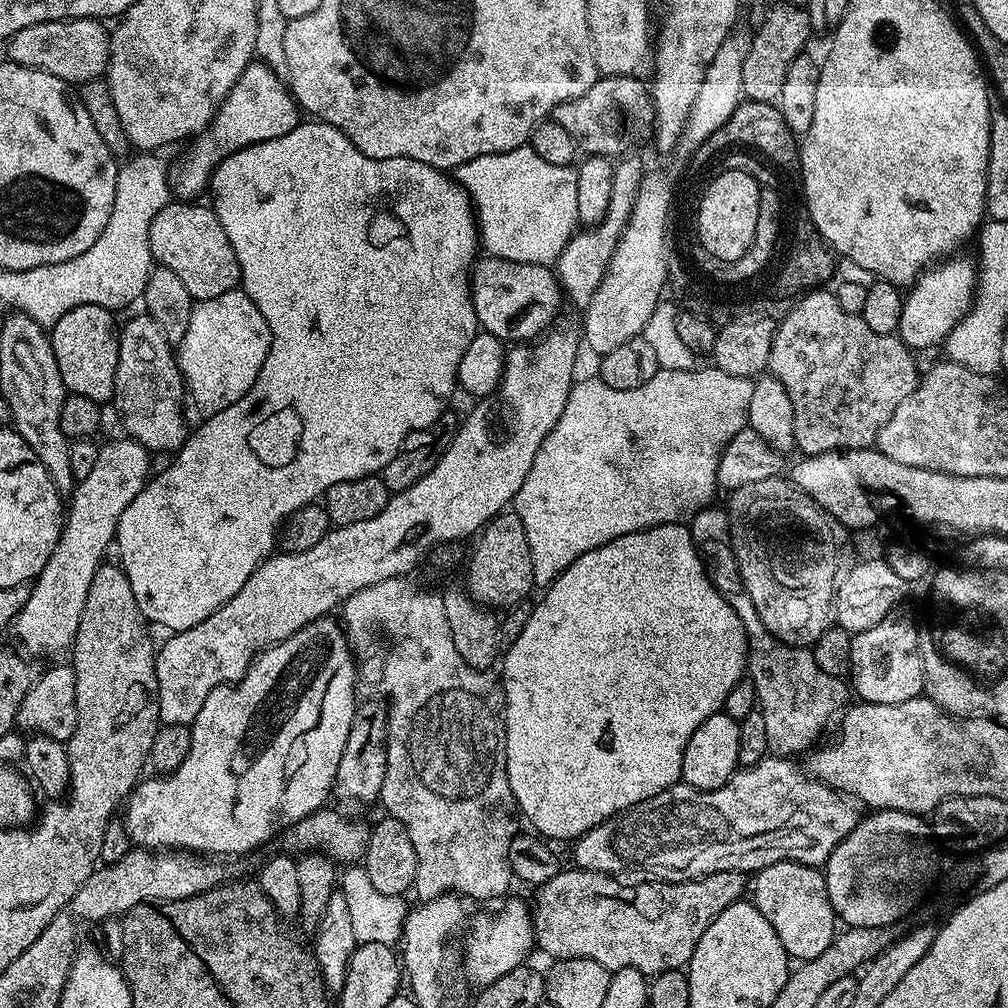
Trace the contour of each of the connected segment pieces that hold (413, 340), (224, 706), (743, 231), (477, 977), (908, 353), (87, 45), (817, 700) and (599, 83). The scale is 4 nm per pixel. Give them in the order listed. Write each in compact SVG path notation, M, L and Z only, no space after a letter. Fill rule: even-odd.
M307 122L297 124L294 130L290 130L290 134L282 134L273 140L263 140L261 144L251 144L237 152L229 152L217 164L216 171L212 173L211 207L216 209L216 217L218 222L222 222L222 230L226 230L226 238L230 238L230 246L234 246L234 254L238 258L238 266L240 267L242 291L250 297L254 306L258 306L262 318L266 318L266 322L270 326L272 349L266 354L266 362L262 362L262 370L258 370L258 378L254 382L254 386L250 386L250 390L246 394L242 394L242 398L238 398L238 402L234 402L234 406L226 406L226 410L211 413L205 419L208 421L197 432L195 429L184 441L180 451L171 457L172 465L169 468L162 469L160 473L157 471L144 485L144 488L138 494L138 498L134 498L134 502L130 502L130 506L126 506L126 510L122 510L122 518L116 527L115 538L118 548L120 544L119 563L123 567L126 578L130 578L130 586L134 586L134 602L138 602L138 610L142 610L145 620L152 626L161 624L162 627L168 628L169 633L181 632L190 626L198 626L198 622L210 618L210 614L214 614L214 610L218 610L223 604L230 602L230 598L234 598L234 594L238 594L238 590L242 590L242 586L246 586L246 578L250 578L250 574L254 574L256 567L263 560L267 560L269 556L273 555L272 532L279 533L288 517L295 514L299 508L319 501L324 493L330 490L330 486L334 486L338 482L350 482L358 479L361 475L374 476L383 473L384 467L404 448L404 440L411 432L431 429L434 421L443 412L449 411L448 399L451 398L452 391L455 393L458 388L456 382L458 362L462 358L466 346L470 346L470 342L475 338L478 331L474 306L472 305L469 276L470 269L478 256L478 253L476 253L476 248L478 252L478 225L476 213L472 207L472 199L465 192L464 187L453 179L447 171L434 166L426 166L426 162L414 162L414 158L382 158L381 160L370 158L358 151L334 126L323 122L308 123L312 124L307 124Z
M321 618L310 622L302 630L298 630L290 638L286 638L282 642L278 642L272 648L266 648L263 652L257 655L253 660L252 665L246 670L246 674L242 679L237 680L235 684L223 684L221 688L216 688L206 698L206 702L202 702L202 710L198 710L198 718L193 720L190 727L192 729L192 741L190 742L190 754L186 754L184 761L174 769L173 772L167 774L153 775L153 780L144 778L137 783L133 788L131 796L126 801L126 811L123 813L122 819L124 825L128 828L128 837L132 840L133 845L143 846L148 850L187 850L193 854L211 854L216 858L224 858L220 856L244 856L247 852L252 851L258 847L259 844L264 844L271 838L275 832L291 829L292 825L299 822L302 818L309 816L311 812L319 812L321 808L325 807L327 798L329 799L330 793L333 791L336 775L338 774L338 762L342 762L342 750L346 750L346 738L350 738L350 722L354 722L354 714L356 713L356 706L358 697L356 697L356 668L358 672L358 664L354 659L354 653L348 643L348 637L341 625L332 621L332 618Z
M720 170L717 173L704 192L708 198L705 212L696 208L694 215L699 219L704 244L712 253L721 258L742 258L752 243L752 232L757 229L759 194L762 186L750 174L741 170Z
M505 899L493 916L480 916L473 924L471 921L467 925L466 935L463 937L464 948L462 944L462 968L463 971L464 968L468 971L469 978L478 984L477 986L485 986L502 978L523 965L528 960L527 956L534 952L532 909L527 903L512 899Z
M809 290L803 293L795 301L795 304L792 305L786 316L780 320L777 332L772 334L772 349L770 350L770 362L767 367L767 371L775 376L778 382L782 382L782 386L786 386L786 394L790 394L790 402L794 406L794 438L796 439L796 448L799 451L802 450L801 453L804 456L817 456L827 452L845 452L846 450L873 447L878 434L882 430L882 426L886 426L886 422L890 422L890 416L894 414L894 410L898 410L900 403L920 383L922 372L921 369L916 369L916 360L912 356L915 356L913 349L909 348L900 339L899 335L874 334L874 330L870 330L870 326L866 326L866 322L861 316L846 314L846 310L842 310L842 306L838 306L838 298L835 291Z
M87 16L77 20L55 20L54 22L38 22L34 26L26 26L18 30L13 36L8 37L7 59L13 64L21 64L34 70L42 70L46 74L54 74L62 82L70 86L82 86L91 80L101 79L108 71L108 55L112 49L110 43L110 32L103 28L99 19Z
M737 583L734 590L726 590L724 597L734 614L738 614L748 640L746 676L754 682L758 710L766 722L768 752L785 758L796 758L799 752L807 753L821 739L819 736L831 722L832 715L834 720L849 703L849 685L843 679L818 670L818 662L814 662L814 654L807 647L783 644L777 636L770 634L762 618L758 618L758 610L754 610L754 602L750 602L744 584Z
M635 75L599 77L586 94L556 106L552 111L551 119L564 127L566 132L570 134L570 138L574 139L577 151L583 155L619 157L631 149L629 147L632 142L638 142L647 135L649 137L654 128L655 109L651 105L649 87L646 82L644 84L637 78Z

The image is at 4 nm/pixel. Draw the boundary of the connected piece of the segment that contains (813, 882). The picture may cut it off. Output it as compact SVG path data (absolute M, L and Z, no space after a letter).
M783 860L764 868L753 880L755 882L752 902L770 922L791 959L798 962L813 960L830 946L838 922L821 869L813 865L794 863L792 860Z

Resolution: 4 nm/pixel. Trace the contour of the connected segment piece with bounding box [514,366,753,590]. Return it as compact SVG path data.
M715 366L697 367L691 372L686 370L666 370L661 368L642 386L634 390L614 390L606 386L599 378L592 380L577 379L573 383L570 394L566 398L566 406L562 410L562 418L550 430L550 434L542 442L534 462L530 466L530 474L526 474L526 482L522 482L522 490L518 490L514 501L514 510L518 518L522 518L522 530L526 530L526 542L530 546L530 562L534 566L534 585L543 590L553 584L562 570L570 566L582 554L610 542L614 538L622 538L622 534L641 532L643 528L653 528L659 524L679 524L687 521L700 508L709 507L718 493L716 475L722 450L746 427L750 410L750 394L753 381L747 376L731 376Z

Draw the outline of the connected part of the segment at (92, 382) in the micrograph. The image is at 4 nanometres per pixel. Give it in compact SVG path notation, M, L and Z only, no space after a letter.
M80 305L62 315L50 328L58 374L62 374L64 387L71 395L85 396L98 405L111 401L120 349L118 323L116 324L115 318L116 316L102 305Z

